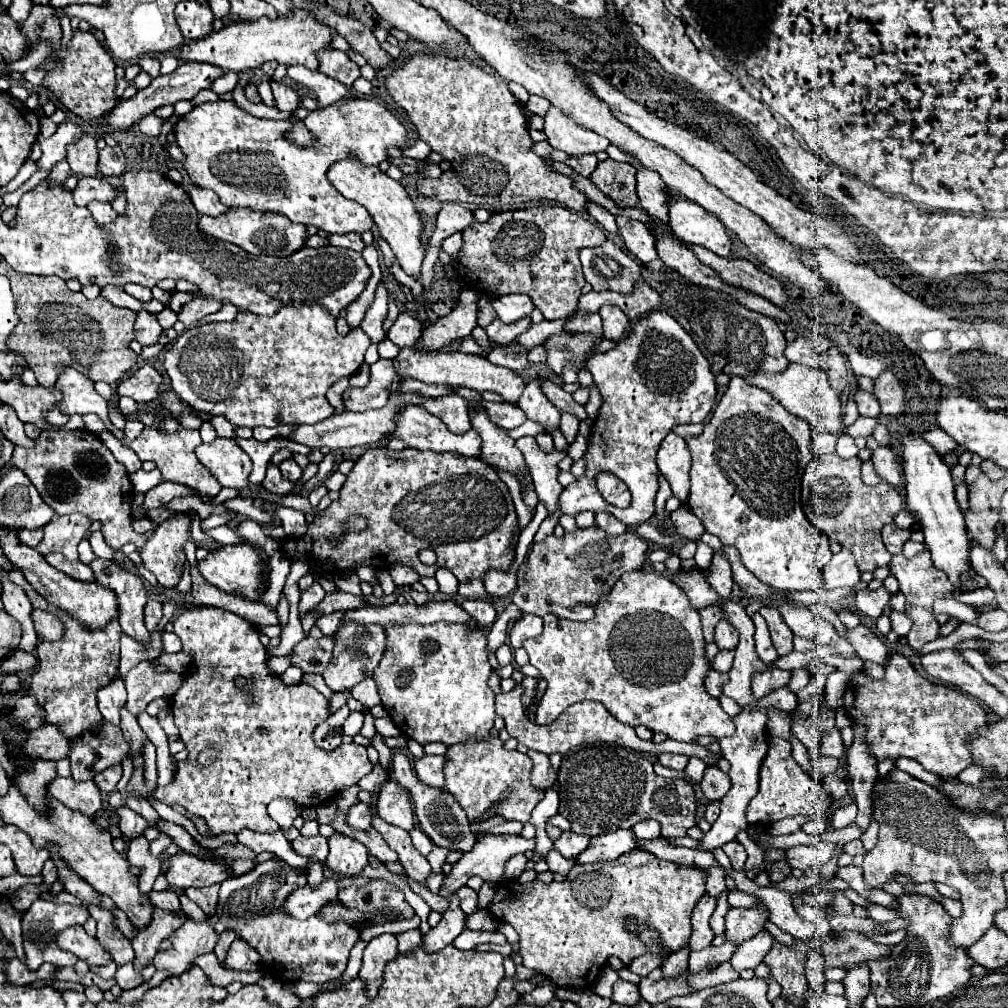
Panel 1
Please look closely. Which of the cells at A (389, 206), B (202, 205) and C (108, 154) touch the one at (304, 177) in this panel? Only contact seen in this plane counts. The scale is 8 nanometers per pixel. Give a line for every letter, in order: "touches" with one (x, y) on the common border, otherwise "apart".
A: touches (342, 193)
B: touches (213, 191)
C: apart

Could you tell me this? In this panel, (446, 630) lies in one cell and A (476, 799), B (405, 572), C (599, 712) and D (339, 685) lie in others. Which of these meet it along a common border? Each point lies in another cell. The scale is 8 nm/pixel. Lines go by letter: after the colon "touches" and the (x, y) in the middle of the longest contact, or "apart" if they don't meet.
A: touches (469, 738)
B: apart
C: touches (494, 705)
D: touches (383, 652)

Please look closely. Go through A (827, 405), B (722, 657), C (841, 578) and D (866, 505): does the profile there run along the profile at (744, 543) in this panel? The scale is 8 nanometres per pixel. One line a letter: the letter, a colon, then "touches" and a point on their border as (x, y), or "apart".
A: touches (778, 401)
B: apart
C: touches (821, 578)
D: touches (802, 509)

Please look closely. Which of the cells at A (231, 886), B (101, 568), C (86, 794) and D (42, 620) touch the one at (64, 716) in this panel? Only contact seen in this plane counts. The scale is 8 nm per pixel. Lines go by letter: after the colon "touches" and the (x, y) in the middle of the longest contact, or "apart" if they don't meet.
A: apart
B: touches (120, 625)
C: apart
D: touches (59, 617)

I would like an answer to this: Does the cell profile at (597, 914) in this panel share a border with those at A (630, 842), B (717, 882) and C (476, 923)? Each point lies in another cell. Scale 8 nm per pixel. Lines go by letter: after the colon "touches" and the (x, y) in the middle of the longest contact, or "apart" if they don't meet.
A: touches (608, 860)
B: touches (703, 882)
C: touches (492, 915)

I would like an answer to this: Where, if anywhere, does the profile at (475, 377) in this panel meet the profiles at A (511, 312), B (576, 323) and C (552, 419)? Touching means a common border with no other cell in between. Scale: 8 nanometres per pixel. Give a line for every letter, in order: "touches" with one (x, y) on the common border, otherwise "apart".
A: apart
B: apart
C: touches (521, 394)

